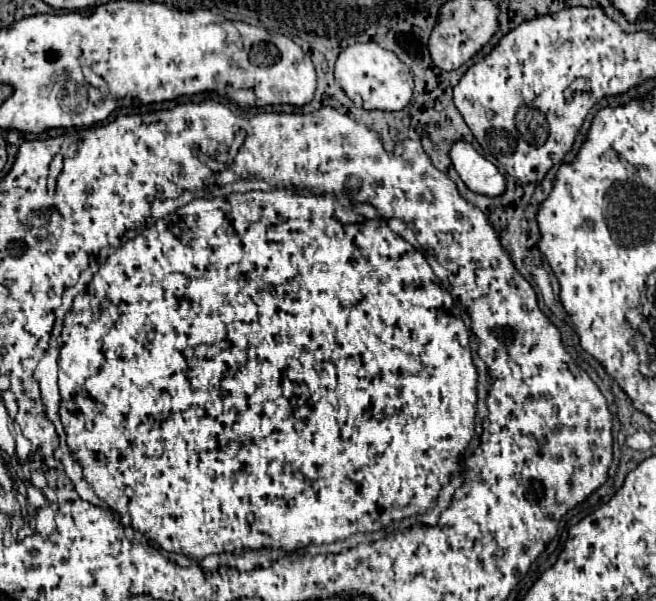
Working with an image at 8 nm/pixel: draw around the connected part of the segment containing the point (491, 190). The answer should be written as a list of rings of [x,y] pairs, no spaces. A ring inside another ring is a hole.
[[[457,141],[449,155],[455,171],[471,191],[487,197],[497,197],[505,191],[505,177],[491,161],[479,155],[471,143]]]

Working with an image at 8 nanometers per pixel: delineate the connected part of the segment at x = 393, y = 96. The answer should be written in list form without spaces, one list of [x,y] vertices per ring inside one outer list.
[[[374,41],[355,43],[337,57],[335,83],[357,107],[363,107],[365,111],[401,111],[409,105],[413,93],[411,71],[397,59],[395,53],[379,47]]]

